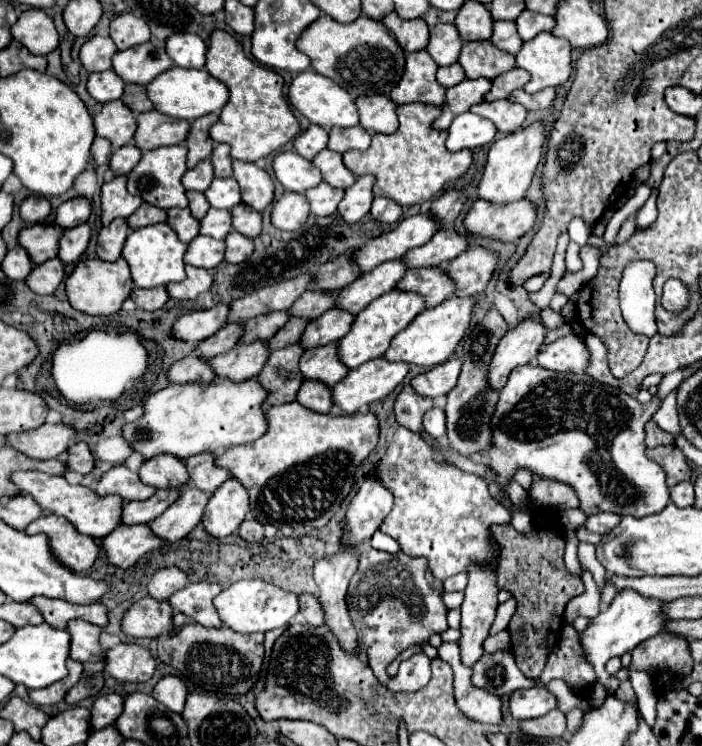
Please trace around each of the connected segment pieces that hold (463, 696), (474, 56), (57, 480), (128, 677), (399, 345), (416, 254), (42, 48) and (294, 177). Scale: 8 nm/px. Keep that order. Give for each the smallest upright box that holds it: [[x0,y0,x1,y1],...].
[[438,643,502,725],[458,41,516,79],[12,471,124,539],[104,643,156,681],[384,297,476,367],[402,227,468,269],[12,9,58,55],[274,151,322,193]]

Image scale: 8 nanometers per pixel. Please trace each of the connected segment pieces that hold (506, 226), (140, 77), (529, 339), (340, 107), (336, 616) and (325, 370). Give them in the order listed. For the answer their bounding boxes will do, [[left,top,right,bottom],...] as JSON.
[[464,199,536,243],[112,41,172,85],[488,317,546,391],[288,69,358,129],[314,549,360,651],[300,343,348,387]]

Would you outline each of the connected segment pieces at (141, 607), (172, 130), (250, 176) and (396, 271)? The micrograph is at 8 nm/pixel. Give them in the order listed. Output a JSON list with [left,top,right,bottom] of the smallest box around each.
[[122,597,172,637],[134,111,190,151],[234,161,274,213],[336,259,406,313]]

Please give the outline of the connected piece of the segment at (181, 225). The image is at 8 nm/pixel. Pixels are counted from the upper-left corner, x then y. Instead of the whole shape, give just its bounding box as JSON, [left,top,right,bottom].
[168,209,200,245]

